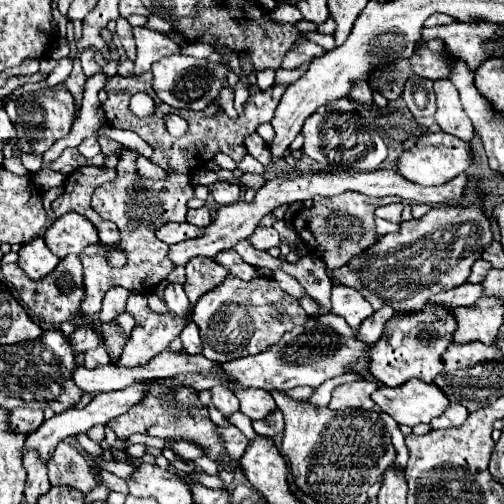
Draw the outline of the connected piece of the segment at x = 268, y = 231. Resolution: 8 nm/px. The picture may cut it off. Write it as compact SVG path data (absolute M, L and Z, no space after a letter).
M256 228L256 232L248 240L258 250L268 250L272 246L280 246L280 236L274 228Z

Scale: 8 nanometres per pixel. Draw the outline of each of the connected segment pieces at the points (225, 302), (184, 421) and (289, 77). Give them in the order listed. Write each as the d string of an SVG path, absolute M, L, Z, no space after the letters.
M228 276L220 286L206 292L192 310L192 322L200 328L204 356L224 364L240 356L252 356L268 346L276 344L284 332L298 324L304 324L308 314L302 310L296 298L286 294L274 278L260 276L244 282L236 276Z
M160 380L152 382L152 392L144 394L144 400L140 404L134 404L126 414L110 420L110 428L116 432L118 438L126 440L128 436L140 432L140 434L150 434L156 438L172 438L172 440L186 440L190 444L196 444L204 448L206 458L218 462L218 464L228 464L228 468L236 470L240 468L238 460L230 458L226 450L226 442L218 432L218 426L210 420L208 408L200 402L198 392L192 392L188 386L176 386L168 388Z
M304 64L304 66L298 68L298 70L278 68L278 70L276 70L276 82L274 82L274 84L284 84L284 86L288 86L288 84L292 84L294 80L298 80L298 78L306 72L306 68L308 68L308 64Z

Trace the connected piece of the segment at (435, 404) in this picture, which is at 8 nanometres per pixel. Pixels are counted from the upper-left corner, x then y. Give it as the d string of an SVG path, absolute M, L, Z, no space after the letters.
M416 378L396 388L382 386L372 394L372 400L398 424L406 426L416 426L420 422L428 424L436 416L442 416L444 408L450 404L448 396L444 396L436 384L426 384Z

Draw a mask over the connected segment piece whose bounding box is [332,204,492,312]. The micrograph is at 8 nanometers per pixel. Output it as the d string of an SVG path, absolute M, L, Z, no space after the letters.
M480 204L452 206L452 208L440 206L440 208L432 208L420 220L412 218L408 222L402 222L398 232L380 236L378 242L372 244L372 248L364 250L360 256L354 256L354 260L344 264L342 268L332 270L332 278L342 286L356 288L372 304L374 310L380 310L382 306L392 306L396 310L406 308L408 312L416 312L422 310L426 300L436 292L444 292L448 288L456 288L464 284L470 276L470 268L474 260L482 256L484 248L488 248L490 242L492 242L492 230Z

